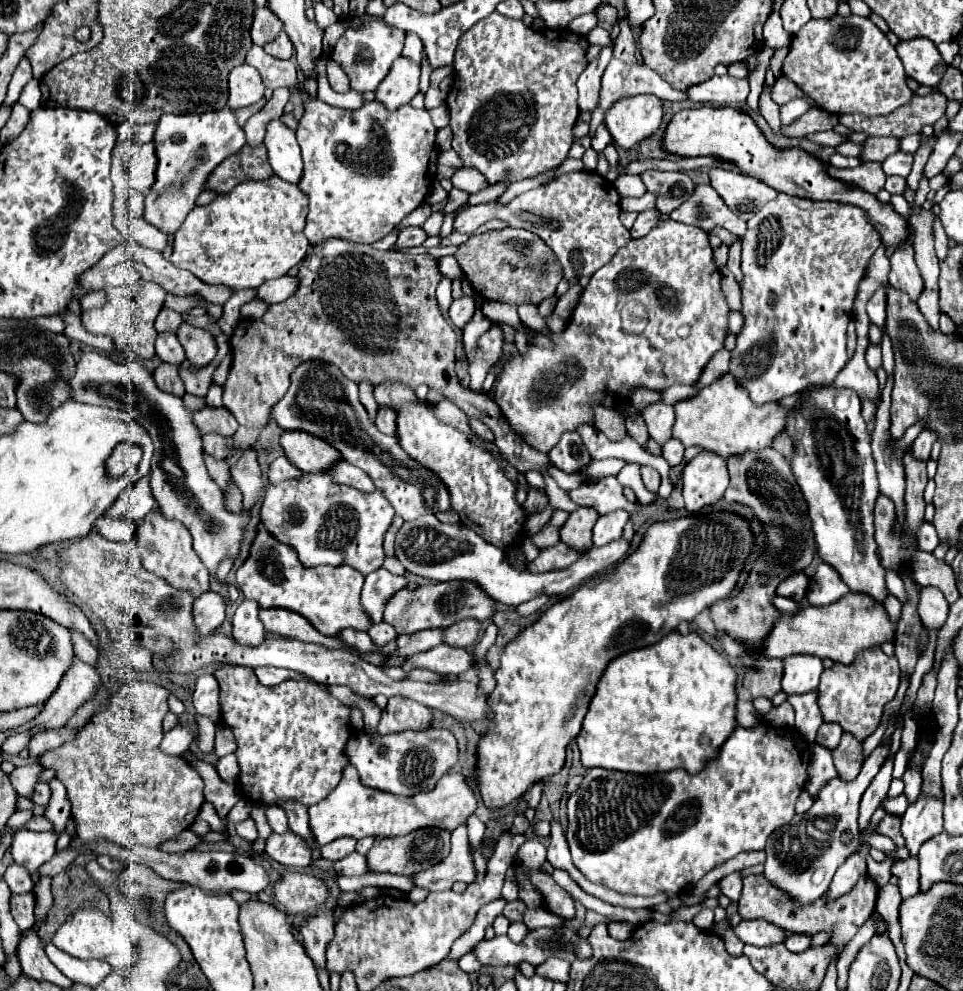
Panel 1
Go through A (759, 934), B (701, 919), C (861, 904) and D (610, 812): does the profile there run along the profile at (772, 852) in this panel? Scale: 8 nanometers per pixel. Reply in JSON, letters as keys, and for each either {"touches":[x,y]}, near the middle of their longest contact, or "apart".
{"A":"apart","B":"apart","C":{"touches":[789,894]},"D":{"touches":[776,829]}}

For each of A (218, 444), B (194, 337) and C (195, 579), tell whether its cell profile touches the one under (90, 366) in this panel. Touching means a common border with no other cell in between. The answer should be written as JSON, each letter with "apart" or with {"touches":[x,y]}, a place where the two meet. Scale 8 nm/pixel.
{"A":{"touches":[202,443]},"B":"apart","C":{"touches":[190,536]}}

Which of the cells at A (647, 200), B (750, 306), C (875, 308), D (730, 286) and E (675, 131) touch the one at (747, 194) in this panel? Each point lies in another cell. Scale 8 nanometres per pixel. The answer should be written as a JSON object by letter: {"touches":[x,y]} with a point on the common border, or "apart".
{"A":"apart","B":{"touches":[763,206]},"C":"apart","D":"apart","E":{"touches":[756,178]}}

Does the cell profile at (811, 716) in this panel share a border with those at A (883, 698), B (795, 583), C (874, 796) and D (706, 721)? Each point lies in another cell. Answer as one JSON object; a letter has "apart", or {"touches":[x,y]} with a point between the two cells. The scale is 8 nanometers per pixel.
{"A":{"touches":[818,707]},"B":"apart","C":"apart","D":"apart"}

